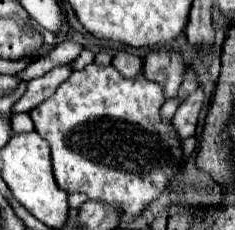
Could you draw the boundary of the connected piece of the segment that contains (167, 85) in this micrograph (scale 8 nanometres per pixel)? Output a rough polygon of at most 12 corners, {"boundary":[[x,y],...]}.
{"boundary":[[149,52],[143,76],[175,98],[185,64],[179,54]]}

